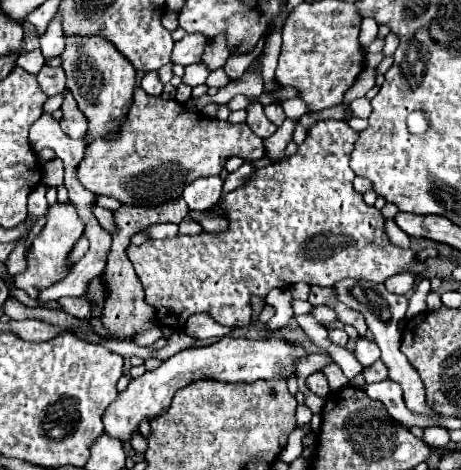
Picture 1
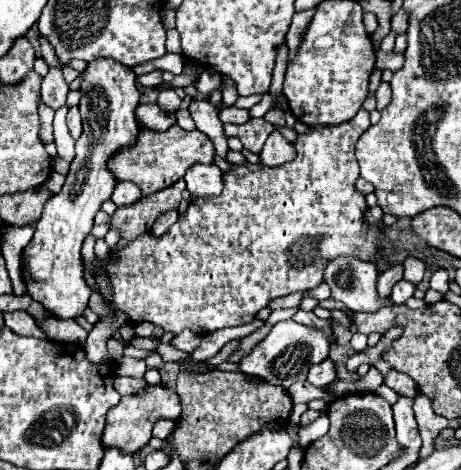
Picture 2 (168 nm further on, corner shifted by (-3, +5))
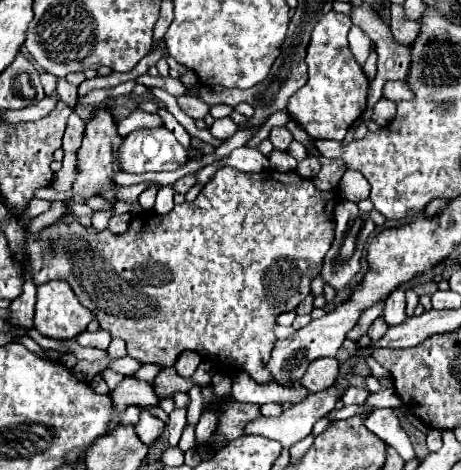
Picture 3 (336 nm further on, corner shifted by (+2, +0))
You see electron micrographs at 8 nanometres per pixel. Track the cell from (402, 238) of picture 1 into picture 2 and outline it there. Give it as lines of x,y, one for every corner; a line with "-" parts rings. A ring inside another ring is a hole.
407,256
407,260
403,262
403,266
405,266
403,278
405,280
411,280
413,284
419,284
421,278
423,278
423,272
425,272
425,264
421,260
413,258
413,256

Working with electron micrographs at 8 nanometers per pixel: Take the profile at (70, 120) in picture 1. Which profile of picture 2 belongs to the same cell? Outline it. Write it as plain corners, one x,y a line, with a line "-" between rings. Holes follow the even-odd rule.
79,106
69,108
69,112
67,112
67,126
69,126
69,132
71,132
73,138
79,138
79,136
81,136
81,116
79,116

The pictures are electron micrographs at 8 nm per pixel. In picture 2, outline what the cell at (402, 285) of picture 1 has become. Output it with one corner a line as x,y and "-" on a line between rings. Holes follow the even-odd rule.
399,280
395,286
393,286
393,292
391,292
391,300
395,304
403,304
407,298
411,298
415,292
415,284
413,282
407,282
407,280

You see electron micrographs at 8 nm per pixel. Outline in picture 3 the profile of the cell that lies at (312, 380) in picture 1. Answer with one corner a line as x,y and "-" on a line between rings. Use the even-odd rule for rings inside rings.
324,357
324,359
316,359
310,363
310,367
306,369
304,377
300,379
300,385
306,387
308,391
316,393
316,391
324,391
328,389
328,385
334,383
338,373
338,361
334,357

